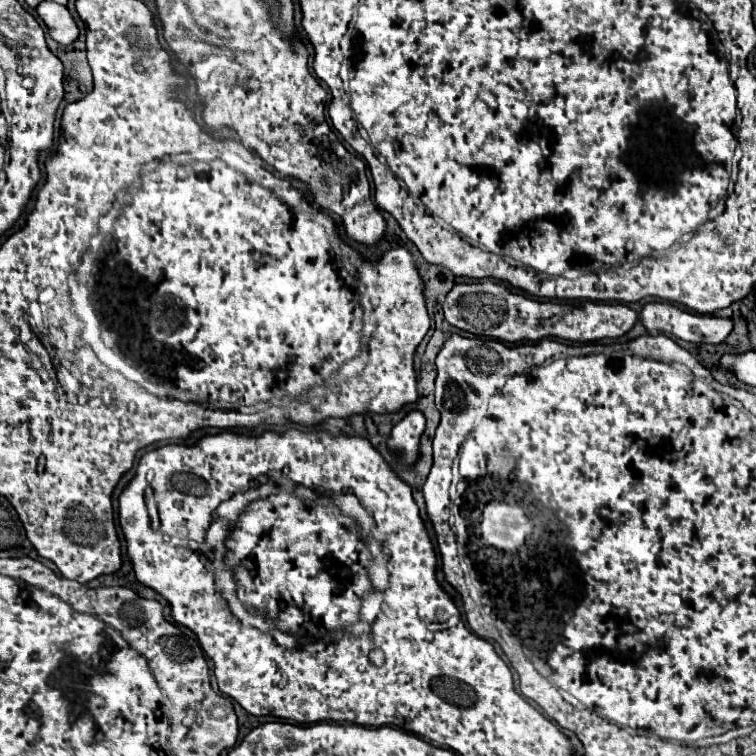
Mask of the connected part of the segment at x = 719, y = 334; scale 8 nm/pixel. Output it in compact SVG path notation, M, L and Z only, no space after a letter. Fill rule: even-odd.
M667 302L645 304L641 308L639 318L649 334L655 334L655 332L673 334L675 338L695 342L695 344L701 344L701 342L719 344L727 338L727 334L733 328L733 322L729 318L691 314Z

